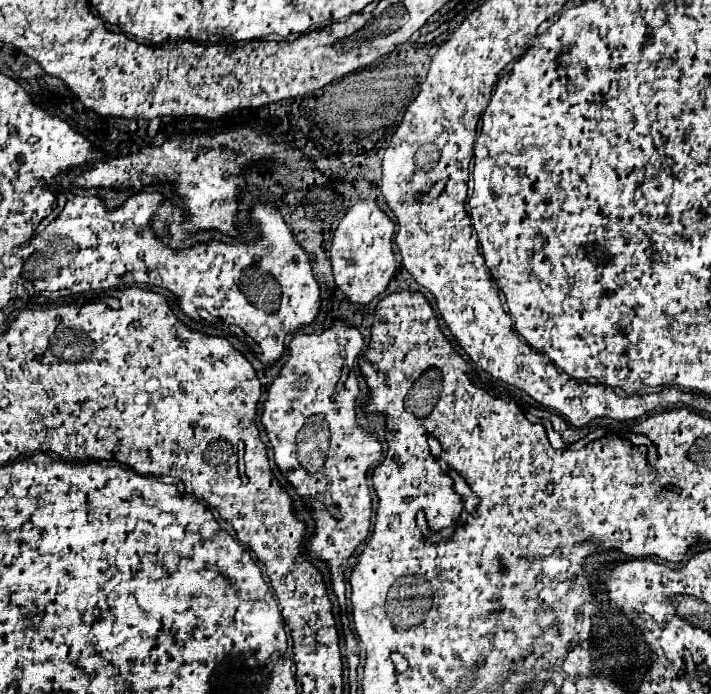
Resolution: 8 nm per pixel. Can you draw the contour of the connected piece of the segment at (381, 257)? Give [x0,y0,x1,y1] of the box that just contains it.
[330,200,396,304]

